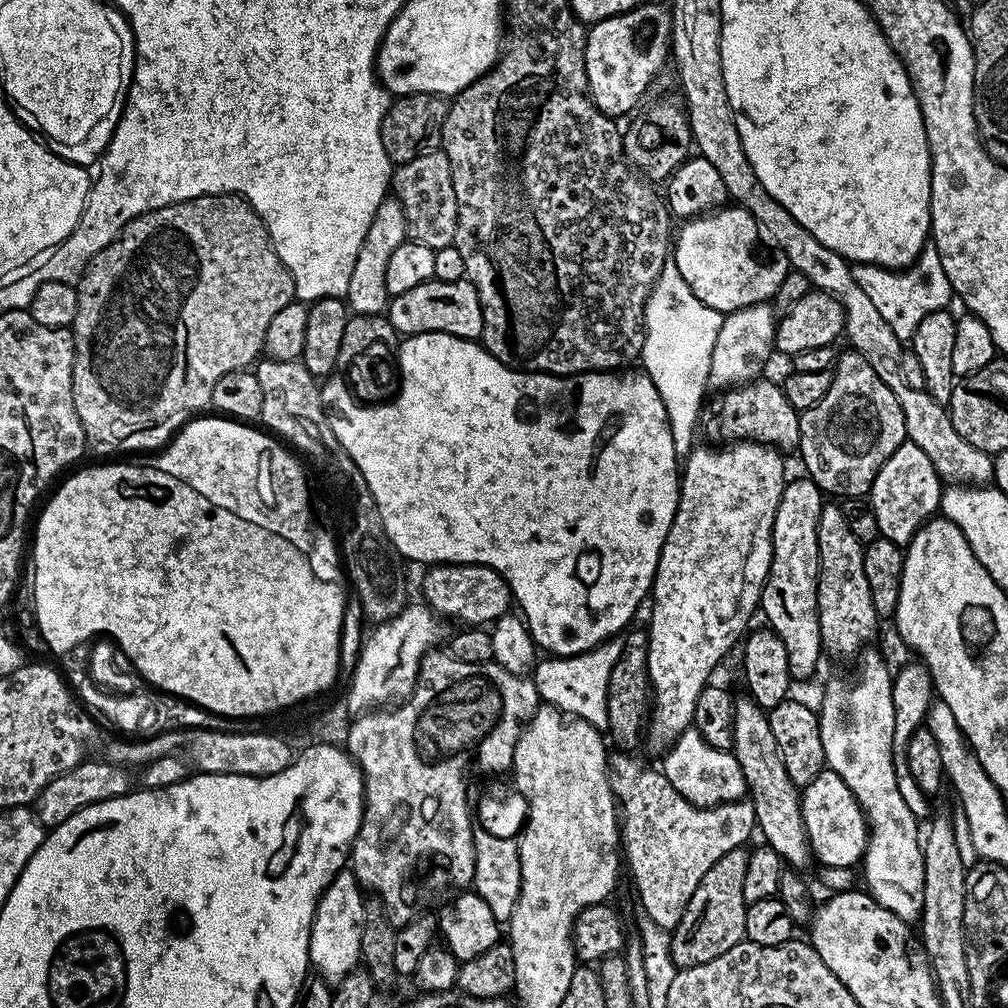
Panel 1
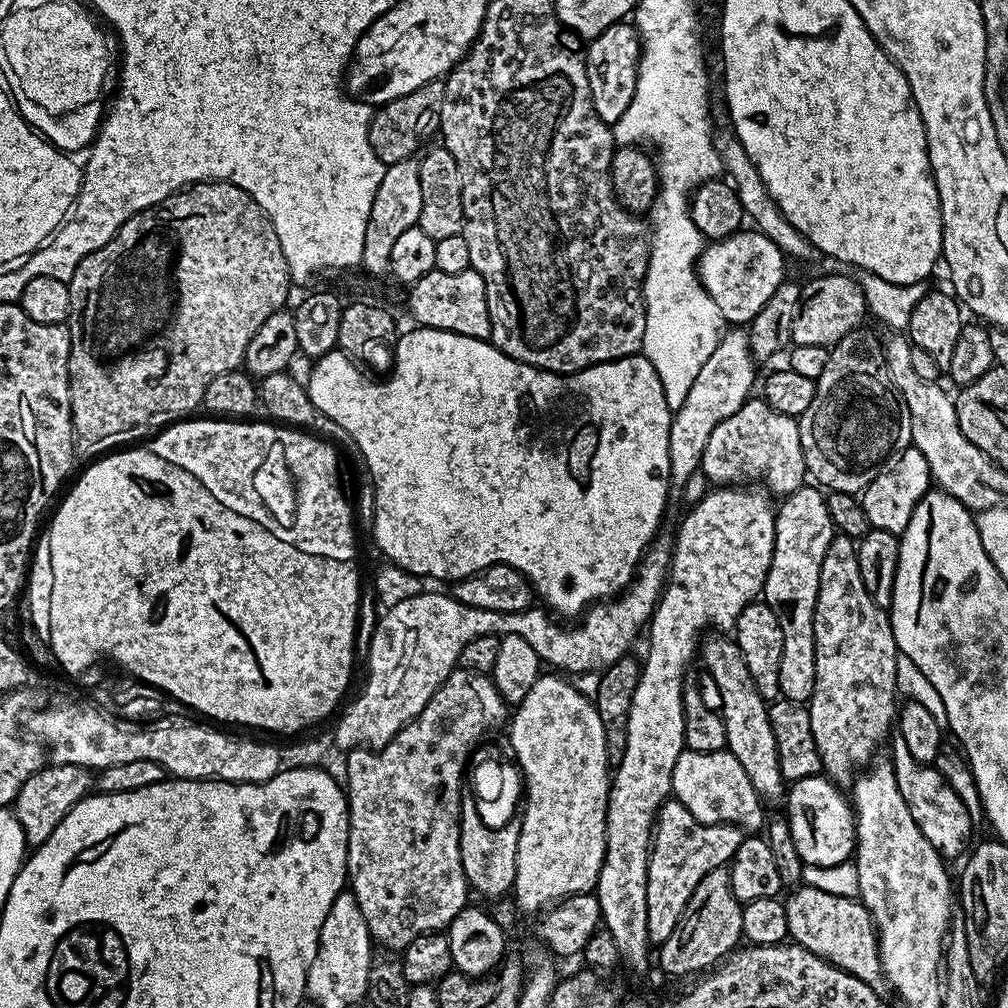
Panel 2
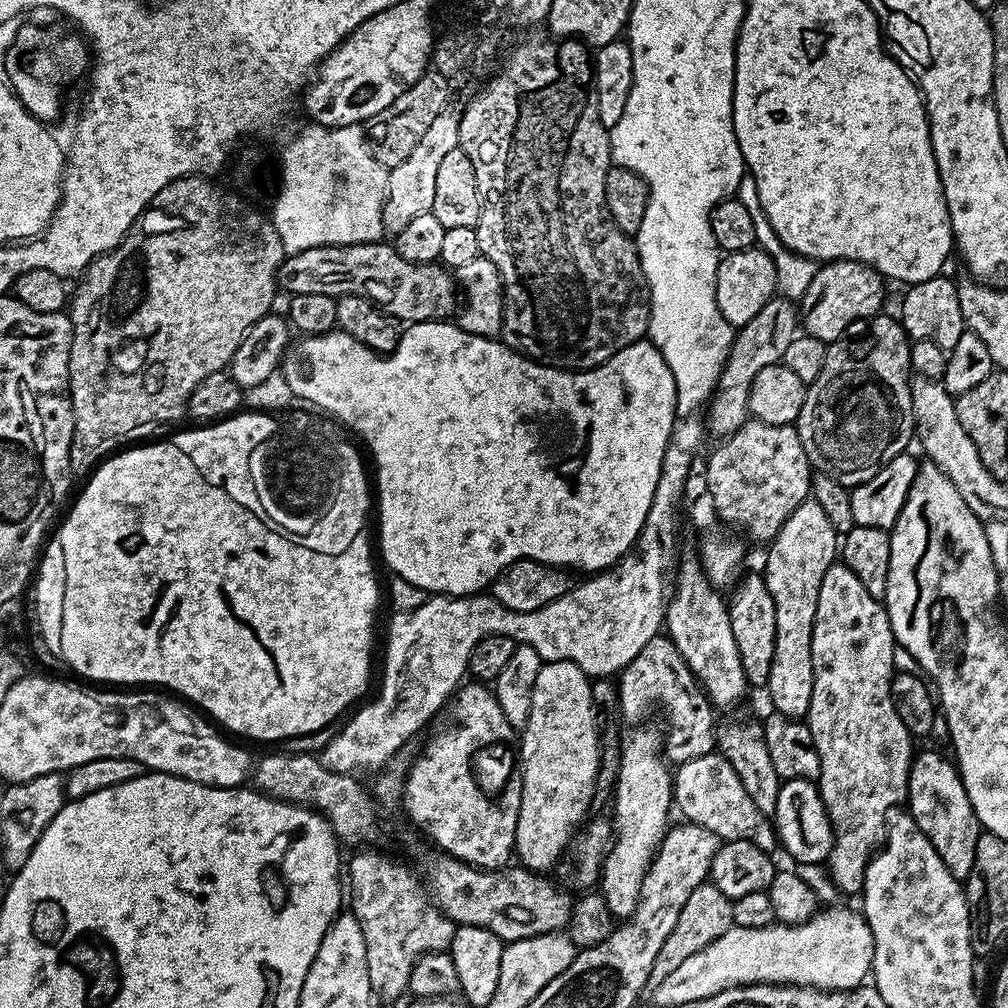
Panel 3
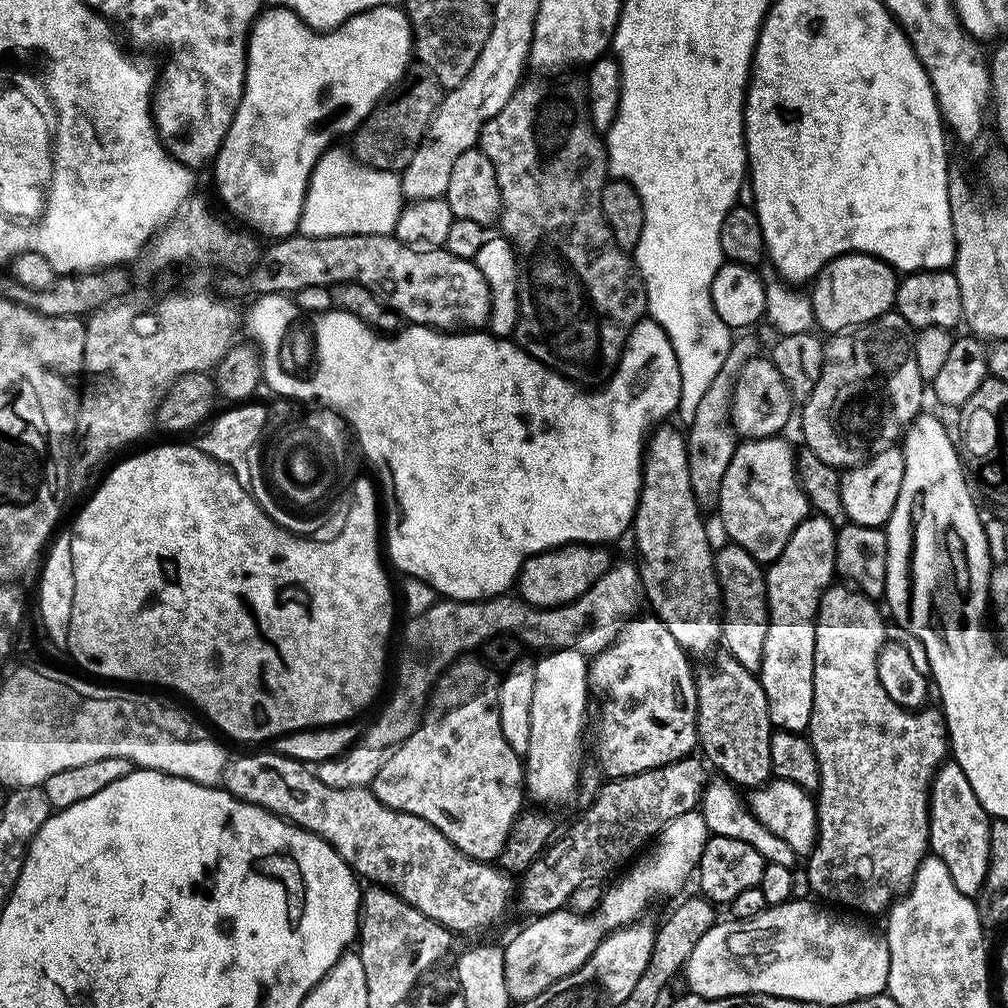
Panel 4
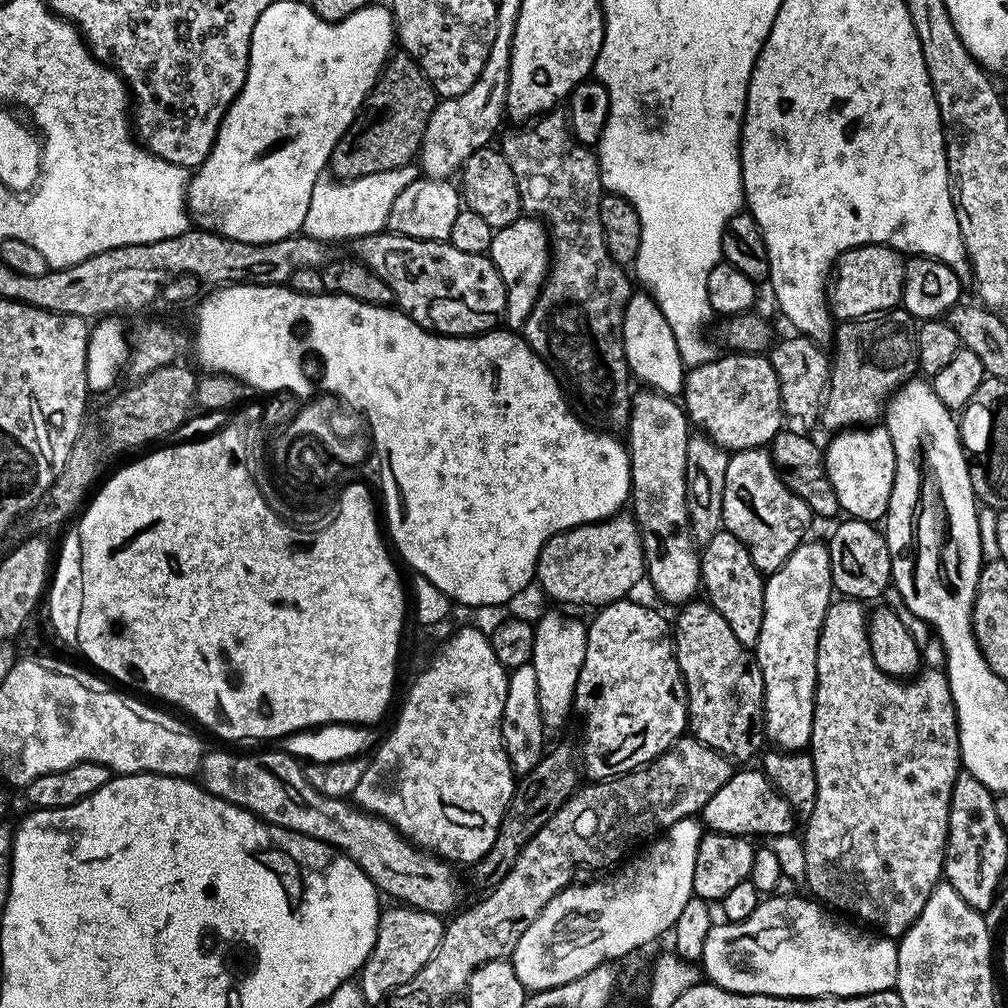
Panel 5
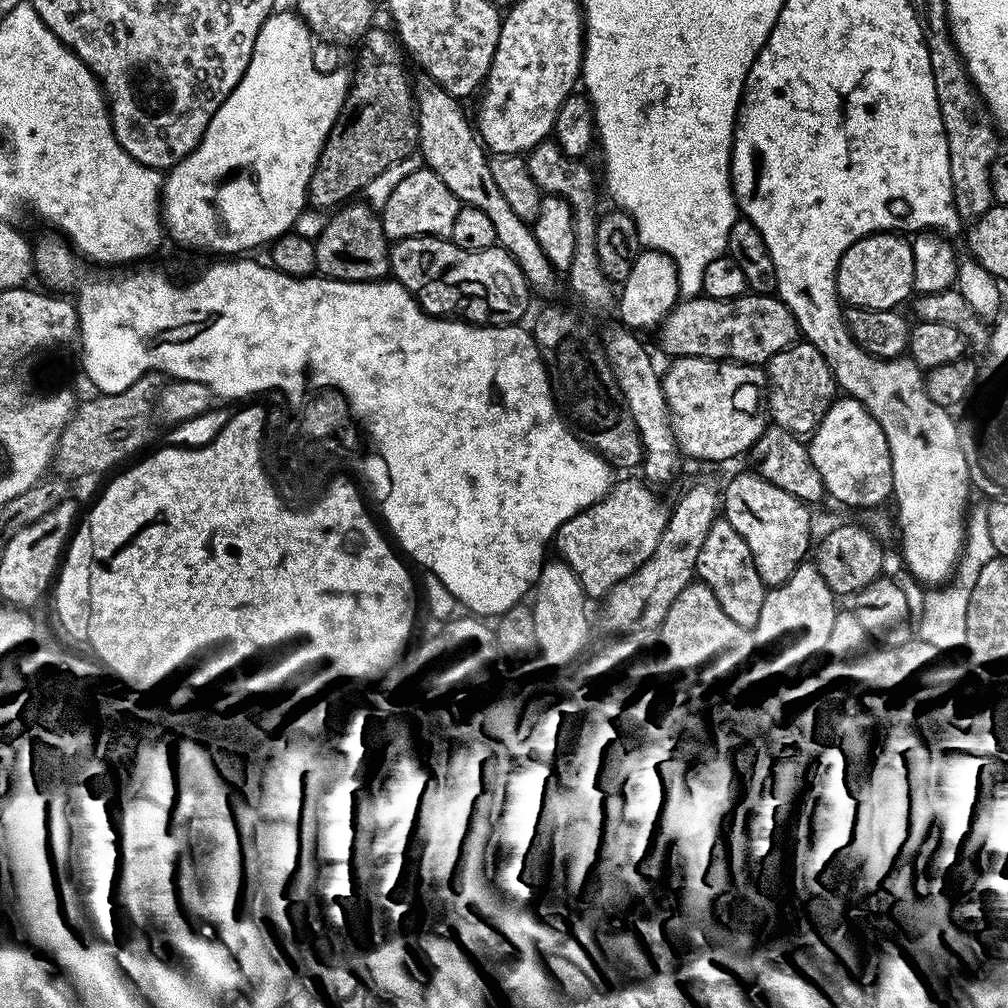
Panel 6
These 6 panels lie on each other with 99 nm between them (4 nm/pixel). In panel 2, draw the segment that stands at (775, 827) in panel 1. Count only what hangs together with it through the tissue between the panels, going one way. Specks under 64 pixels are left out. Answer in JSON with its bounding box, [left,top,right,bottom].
[698,634,786,802]

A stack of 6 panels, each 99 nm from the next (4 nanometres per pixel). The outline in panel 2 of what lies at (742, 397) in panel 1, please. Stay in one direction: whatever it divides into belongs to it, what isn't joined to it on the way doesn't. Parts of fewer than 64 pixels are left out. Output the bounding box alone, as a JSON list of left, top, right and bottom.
[700,398,805,498]

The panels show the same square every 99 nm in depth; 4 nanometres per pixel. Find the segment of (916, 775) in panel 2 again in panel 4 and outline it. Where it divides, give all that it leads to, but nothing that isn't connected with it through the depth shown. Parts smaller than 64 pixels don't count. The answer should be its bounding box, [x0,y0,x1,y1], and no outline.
[928,762,992,897]

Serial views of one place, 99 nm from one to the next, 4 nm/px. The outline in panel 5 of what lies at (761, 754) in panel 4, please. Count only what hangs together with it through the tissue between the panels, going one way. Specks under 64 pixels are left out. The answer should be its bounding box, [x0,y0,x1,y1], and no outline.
[674,598,766,762]

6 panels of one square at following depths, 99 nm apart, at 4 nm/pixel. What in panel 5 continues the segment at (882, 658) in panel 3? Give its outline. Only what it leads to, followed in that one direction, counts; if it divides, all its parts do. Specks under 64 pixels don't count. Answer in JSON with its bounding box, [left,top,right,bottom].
[802,598,962,938]

